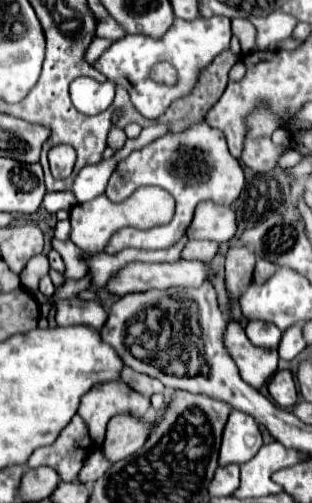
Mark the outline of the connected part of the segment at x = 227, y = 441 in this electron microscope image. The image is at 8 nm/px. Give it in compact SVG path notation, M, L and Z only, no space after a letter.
M232 410L224 426L222 446L220 446L220 464L244 464L248 462L258 448L262 446L262 434L258 422L244 412Z

